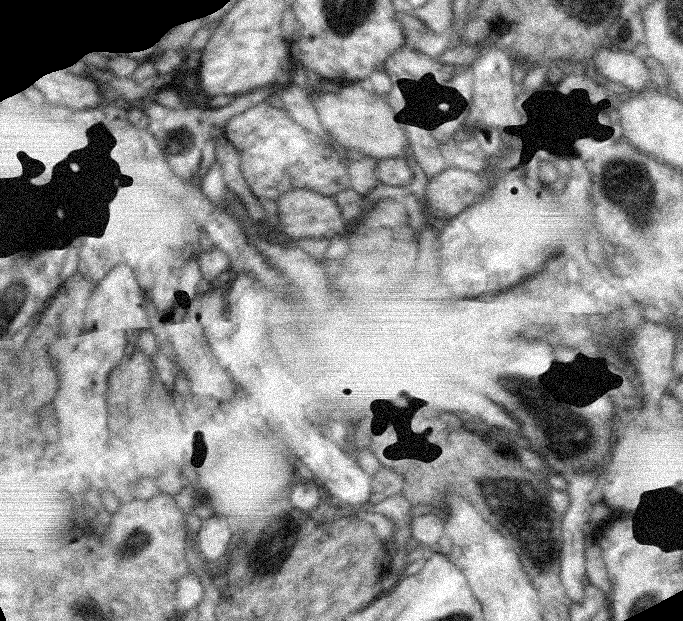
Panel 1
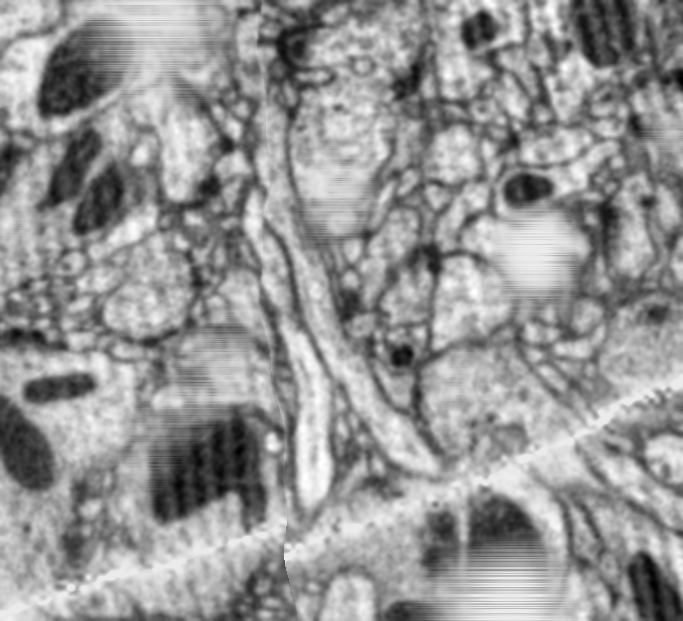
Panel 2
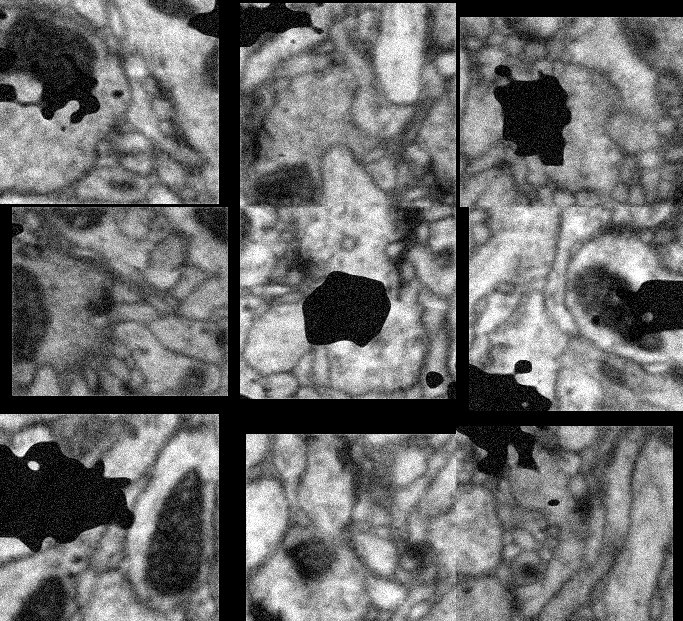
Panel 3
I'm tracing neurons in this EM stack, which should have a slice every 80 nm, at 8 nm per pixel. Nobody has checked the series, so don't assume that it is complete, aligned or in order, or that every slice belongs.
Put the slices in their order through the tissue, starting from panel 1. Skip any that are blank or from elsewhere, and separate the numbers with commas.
1, 3, 2

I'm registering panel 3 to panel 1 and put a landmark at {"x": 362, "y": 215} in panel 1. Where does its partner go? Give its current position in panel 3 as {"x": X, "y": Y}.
{"x": 540, "y": 443}

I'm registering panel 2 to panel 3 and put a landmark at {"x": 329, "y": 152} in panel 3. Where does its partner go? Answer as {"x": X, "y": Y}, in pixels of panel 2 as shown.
{"x": 361, "y": 588}

